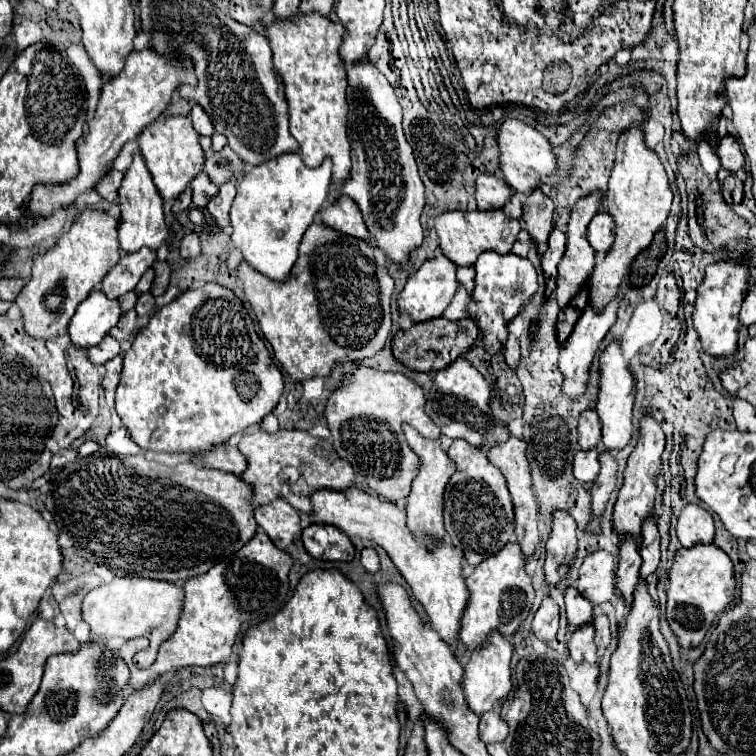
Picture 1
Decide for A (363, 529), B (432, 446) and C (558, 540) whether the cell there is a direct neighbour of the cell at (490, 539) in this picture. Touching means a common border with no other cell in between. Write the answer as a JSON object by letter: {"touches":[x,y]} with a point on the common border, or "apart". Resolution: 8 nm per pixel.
{"A":{"touches":[457,549]},"B":{"touches":[443,494]},"C":"apart"}

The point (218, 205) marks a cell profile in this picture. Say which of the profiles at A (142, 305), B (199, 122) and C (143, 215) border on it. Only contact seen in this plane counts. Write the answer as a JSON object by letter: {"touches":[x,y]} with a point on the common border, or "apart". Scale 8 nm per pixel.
{"A":"apart","B":"apart","C":"apart"}

